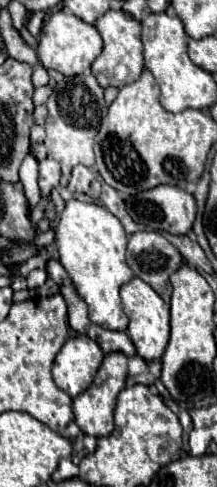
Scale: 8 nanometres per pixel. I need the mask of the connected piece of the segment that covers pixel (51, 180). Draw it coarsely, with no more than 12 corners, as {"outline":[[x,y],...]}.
{"outline":[[46,157],[40,161],[40,189],[58,187],[60,165]]}

